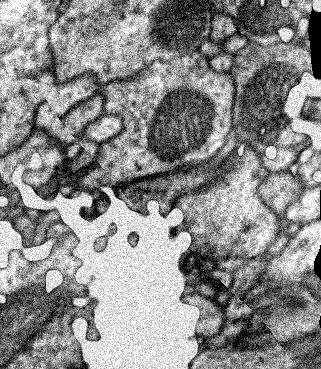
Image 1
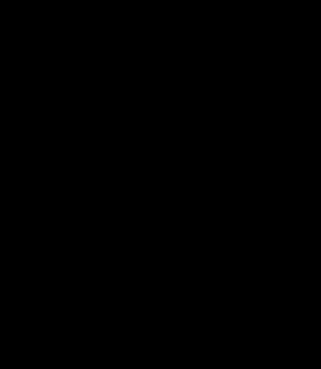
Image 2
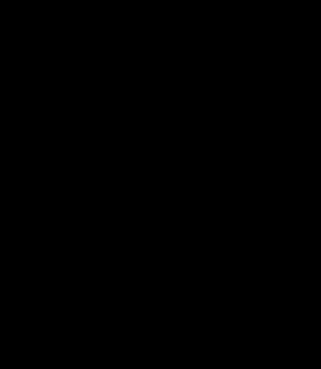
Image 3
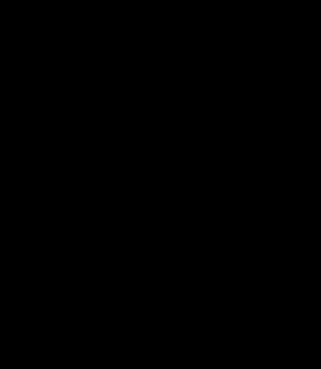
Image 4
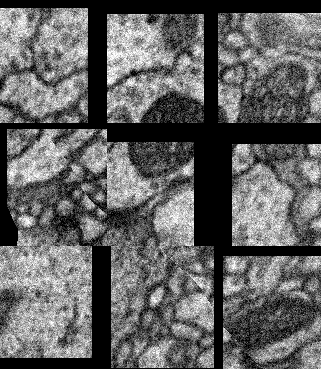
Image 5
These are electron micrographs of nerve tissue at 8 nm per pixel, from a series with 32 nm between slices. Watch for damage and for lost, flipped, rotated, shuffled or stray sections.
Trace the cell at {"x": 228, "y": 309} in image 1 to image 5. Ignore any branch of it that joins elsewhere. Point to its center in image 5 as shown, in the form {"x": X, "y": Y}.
{"x": 230, "y": 285}

